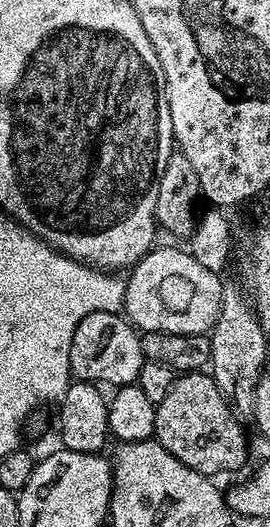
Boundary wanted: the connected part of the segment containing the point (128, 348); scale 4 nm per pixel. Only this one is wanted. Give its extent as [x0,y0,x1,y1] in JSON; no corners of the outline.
[69,312,147,388]

